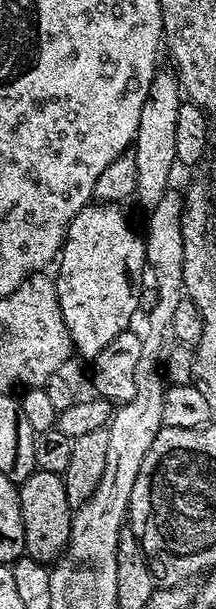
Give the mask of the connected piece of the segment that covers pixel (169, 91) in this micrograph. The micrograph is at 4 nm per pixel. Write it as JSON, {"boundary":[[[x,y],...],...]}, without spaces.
{"boundary":[[[173,71],[155,72],[144,110],[140,112],[140,126],[132,145],[132,155],[136,162],[136,200],[143,204],[143,209],[154,208],[171,187],[170,171],[176,168],[175,120],[183,102],[184,93]]]}

